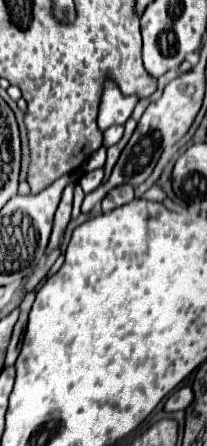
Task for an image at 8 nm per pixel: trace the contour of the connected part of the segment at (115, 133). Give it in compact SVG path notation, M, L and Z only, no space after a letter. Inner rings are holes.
M111 126L109 130L103 132L103 146L109 148L109 146L117 144L121 140L121 136L123 136L123 126Z

